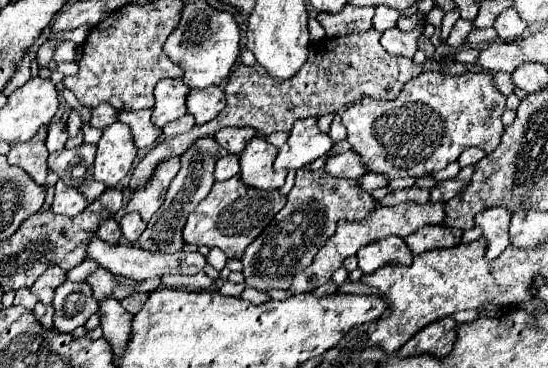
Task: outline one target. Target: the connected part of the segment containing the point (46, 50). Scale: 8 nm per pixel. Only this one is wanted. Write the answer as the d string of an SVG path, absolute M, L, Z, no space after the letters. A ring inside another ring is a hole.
M47 41L45 45L41 45L41 47L39 47L39 51L37 51L39 65L47 65L47 63L53 59L55 49L57 49L57 41Z

